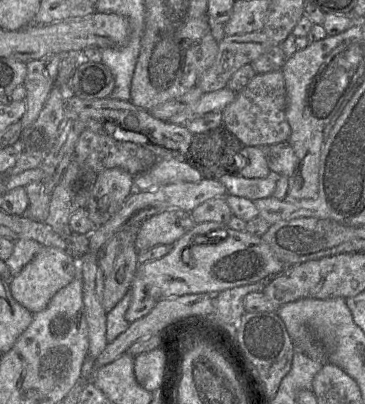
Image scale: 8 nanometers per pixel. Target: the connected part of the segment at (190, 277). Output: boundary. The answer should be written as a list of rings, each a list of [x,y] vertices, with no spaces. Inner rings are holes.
[[[198,223],[173,244],[167,255],[138,266],[131,285],[131,301],[125,319],[129,324],[139,320],[162,300],[187,294],[217,294],[226,289],[271,279],[285,268],[285,264],[261,237],[231,229],[224,223]],[[211,233],[214,233],[215,239],[208,242]]]

